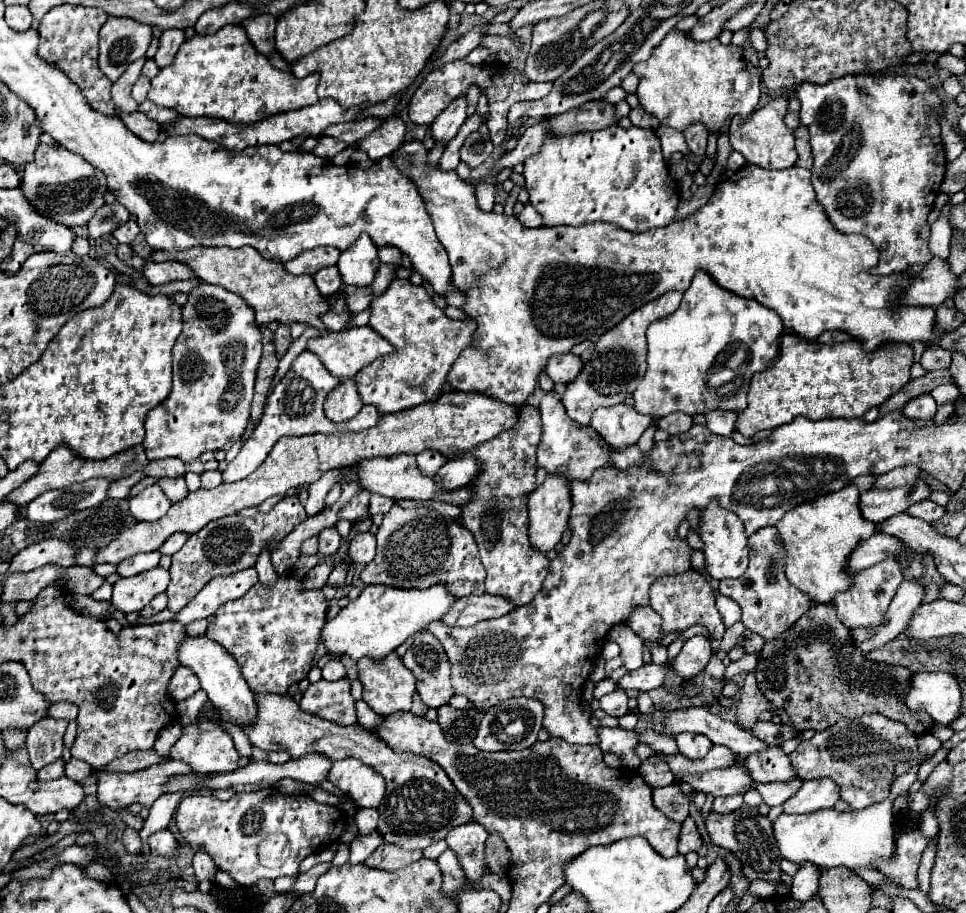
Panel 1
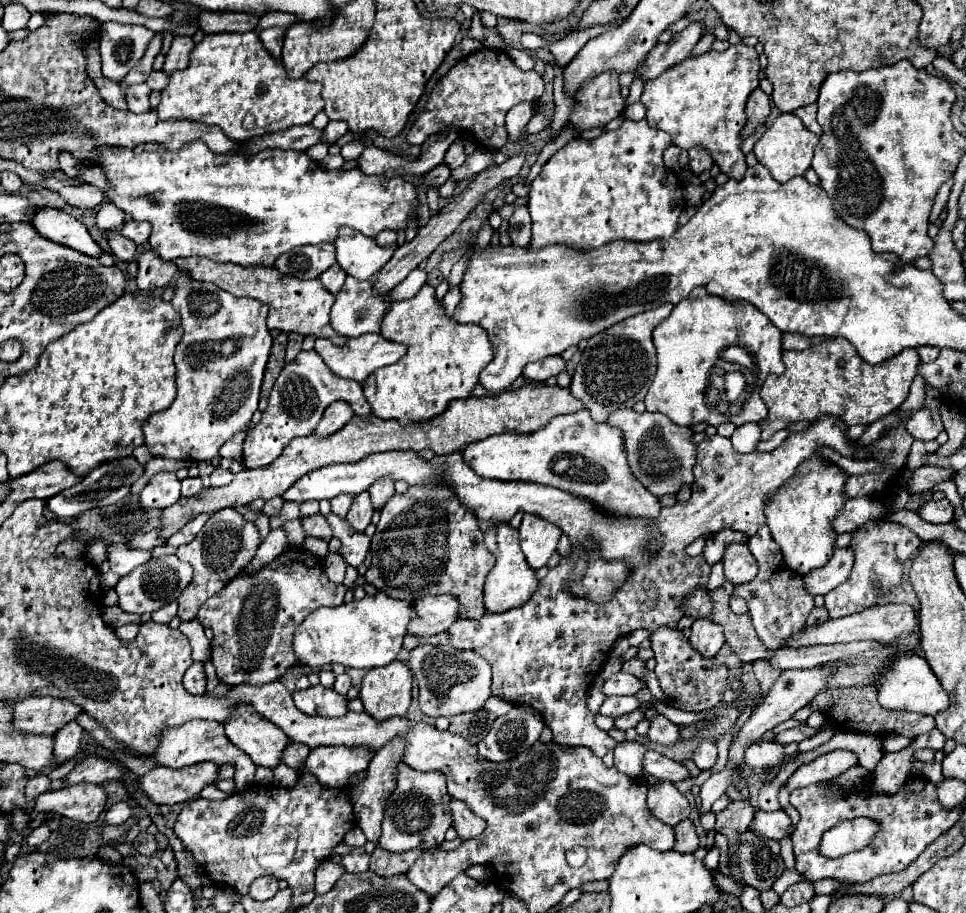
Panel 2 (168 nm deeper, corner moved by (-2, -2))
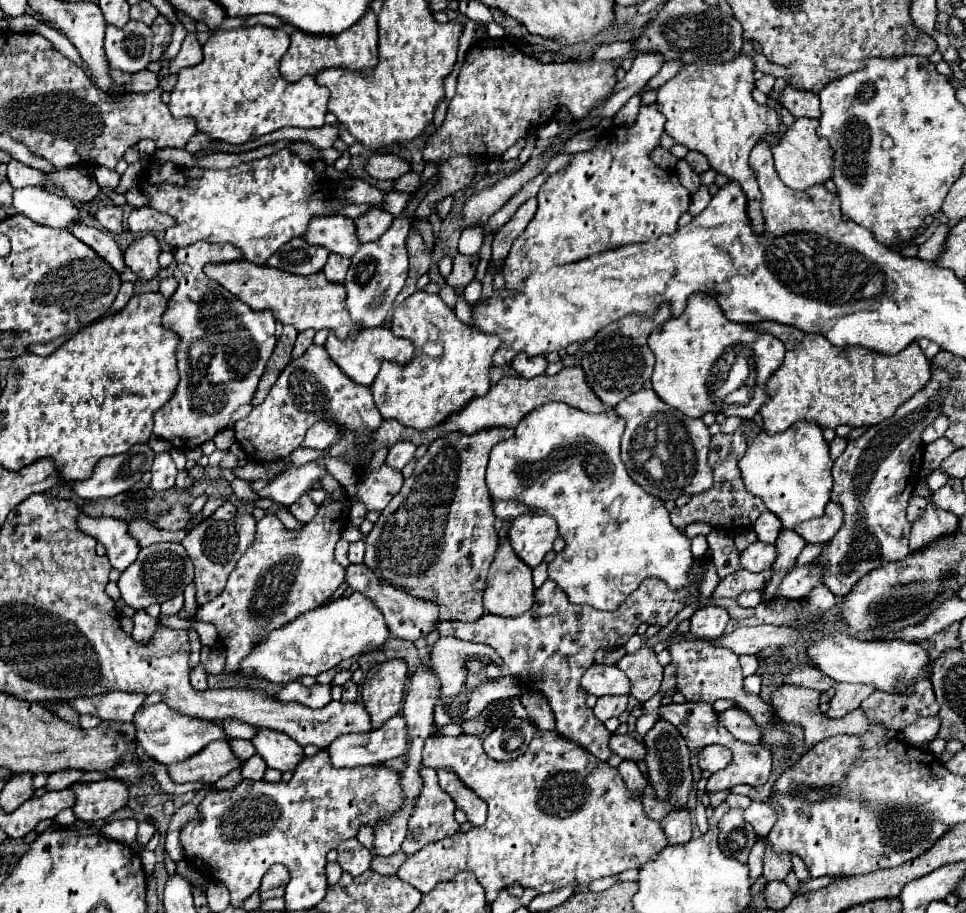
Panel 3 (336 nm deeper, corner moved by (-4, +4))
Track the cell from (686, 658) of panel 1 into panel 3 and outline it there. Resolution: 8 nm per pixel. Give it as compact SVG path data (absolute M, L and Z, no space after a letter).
M712 604L702 606L690 618L690 634L702 636L702 638L718 638L724 634L728 620L730 616L724 608L712 606Z

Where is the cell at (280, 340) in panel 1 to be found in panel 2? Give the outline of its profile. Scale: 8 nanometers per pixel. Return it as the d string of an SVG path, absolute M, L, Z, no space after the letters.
M288 334L288 344L286 344L286 362L292 362L296 358L296 354L302 350L302 340L304 336L302 334Z

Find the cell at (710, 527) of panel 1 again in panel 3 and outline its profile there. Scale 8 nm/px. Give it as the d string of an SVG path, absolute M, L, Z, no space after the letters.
M754 542L740 554L740 562L748 572L762 572L770 568L776 560L778 552L774 544L764 544L764 542Z

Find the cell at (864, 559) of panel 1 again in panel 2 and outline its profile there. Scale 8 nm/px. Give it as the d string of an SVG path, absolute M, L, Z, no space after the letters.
M840 548L834 552L830 562L824 568L812 570L804 576L804 586L810 594L828 594L830 590L838 588L844 580L848 580L850 570L854 564L854 552L850 548Z

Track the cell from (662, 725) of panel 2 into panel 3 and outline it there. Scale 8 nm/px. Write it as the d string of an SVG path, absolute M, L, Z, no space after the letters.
M658 720L654 728L644 736L646 746L646 766L648 766L648 780L654 788L654 796L658 800L670 802L674 808L686 808L690 790L692 790L692 770L690 770L690 750L680 736L680 732L666 720Z

